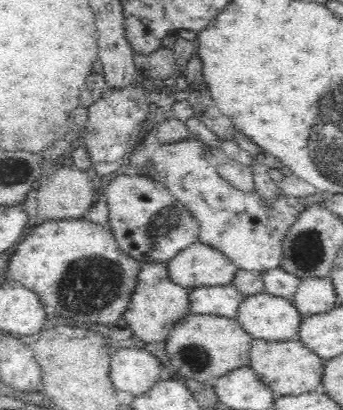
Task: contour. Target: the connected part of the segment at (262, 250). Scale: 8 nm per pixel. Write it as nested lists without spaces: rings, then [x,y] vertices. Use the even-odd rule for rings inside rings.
[[[202,141],[161,145],[148,160],[152,165],[147,168],[145,175],[161,181],[175,194],[177,199],[189,207],[194,217],[201,222],[200,241],[213,246],[213,248],[225,253],[227,257],[238,267],[251,271],[266,272],[267,270],[281,268],[285,250],[285,235],[288,229],[292,229],[301,213],[309,207],[307,199],[303,197],[288,198],[279,193],[277,201],[269,203],[256,190],[243,191],[231,186],[219,176],[219,173],[210,165],[205,158]]]

